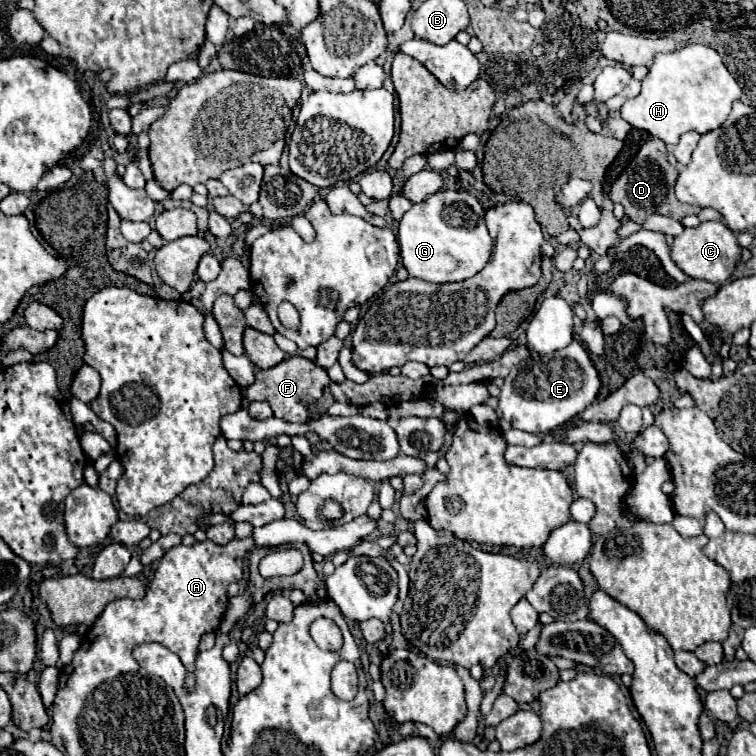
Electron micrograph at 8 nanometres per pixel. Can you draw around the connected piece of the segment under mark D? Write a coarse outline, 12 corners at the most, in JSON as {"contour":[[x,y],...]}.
{"contour":[[647,140],[611,186],[631,222],[683,220],[699,206],[675,198],[677,168]]}

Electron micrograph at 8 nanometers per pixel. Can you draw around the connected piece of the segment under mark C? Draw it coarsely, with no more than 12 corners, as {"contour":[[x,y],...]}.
{"contour":[[701,222],[673,240],[689,278],[723,284],[741,258],[723,222]]}

